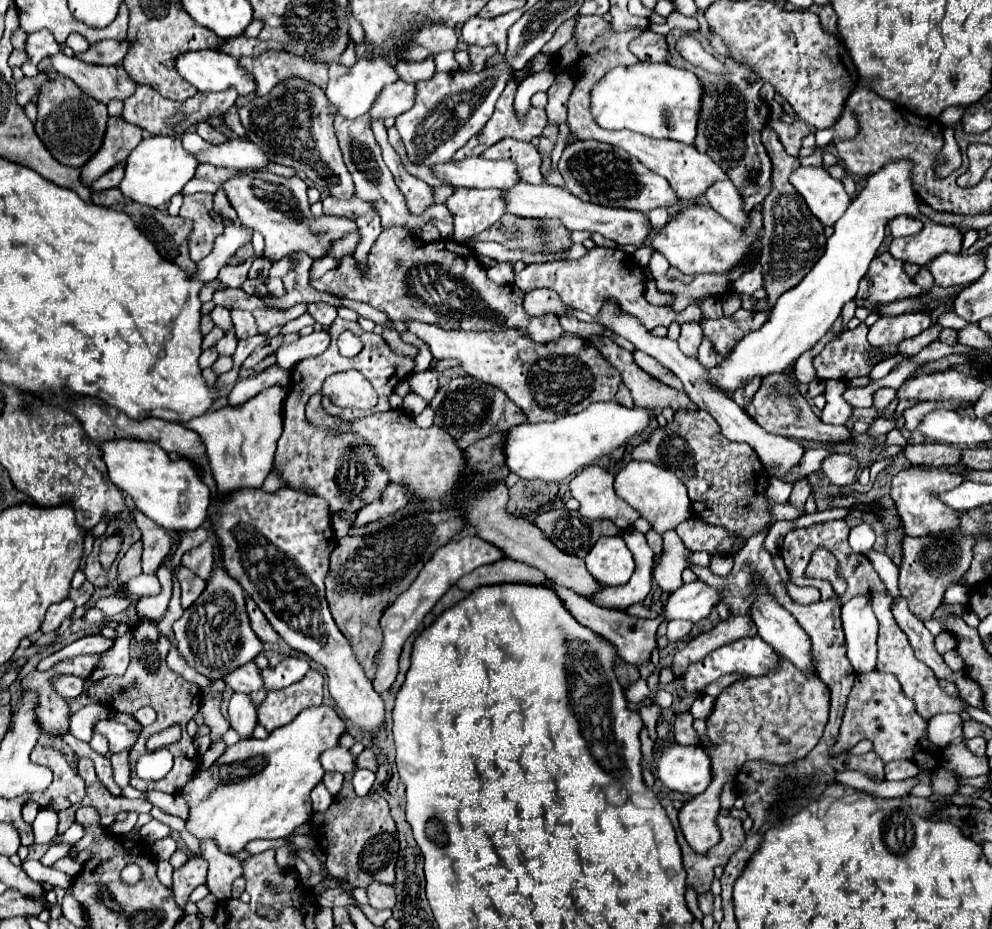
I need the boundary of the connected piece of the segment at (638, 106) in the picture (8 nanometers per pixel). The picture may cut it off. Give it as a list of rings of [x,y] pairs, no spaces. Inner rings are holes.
[[[636,62],[628,68],[616,66],[590,90],[590,112],[594,122],[606,130],[632,130],[648,138],[666,138],[694,144],[700,114],[700,80],[686,70],[670,64]]]

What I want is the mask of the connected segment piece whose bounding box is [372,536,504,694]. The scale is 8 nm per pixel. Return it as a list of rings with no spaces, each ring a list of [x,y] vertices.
[[[464,536],[460,540],[450,540],[446,546],[440,546],[438,552],[432,556],[432,560],[422,568],[420,576],[414,580],[414,584],[398,596],[398,600],[384,612],[380,626],[384,630],[384,646],[378,654],[378,672],[374,678],[374,688],[376,692],[384,692],[392,686],[392,682],[396,680],[398,674],[398,656],[402,652],[404,642],[408,640],[408,636],[420,626],[420,622],[424,620],[424,616],[434,608],[434,604],[448,592],[448,588],[452,588],[464,574],[470,574],[472,570],[484,566],[484,564],[492,564],[496,560],[500,560],[504,554],[498,548],[492,548],[492,544],[484,542],[478,536]]]

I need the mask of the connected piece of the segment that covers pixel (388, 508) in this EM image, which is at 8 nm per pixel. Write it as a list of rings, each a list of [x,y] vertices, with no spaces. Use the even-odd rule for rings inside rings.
[[[388,482],[388,486],[384,488],[382,496],[370,504],[366,504],[358,514],[356,514],[356,524],[364,526],[368,522],[374,522],[378,518],[386,518],[390,514],[394,514],[396,510],[404,508],[408,504],[408,496],[410,492],[404,488],[404,484],[396,484],[396,482]]]

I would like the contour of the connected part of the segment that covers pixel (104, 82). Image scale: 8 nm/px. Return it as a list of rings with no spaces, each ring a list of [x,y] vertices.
[[[58,52],[50,58],[52,68],[74,80],[88,96],[108,104],[110,100],[126,100],[136,92],[136,82],[128,76],[122,66],[96,66],[78,60],[76,56],[68,58]]]

